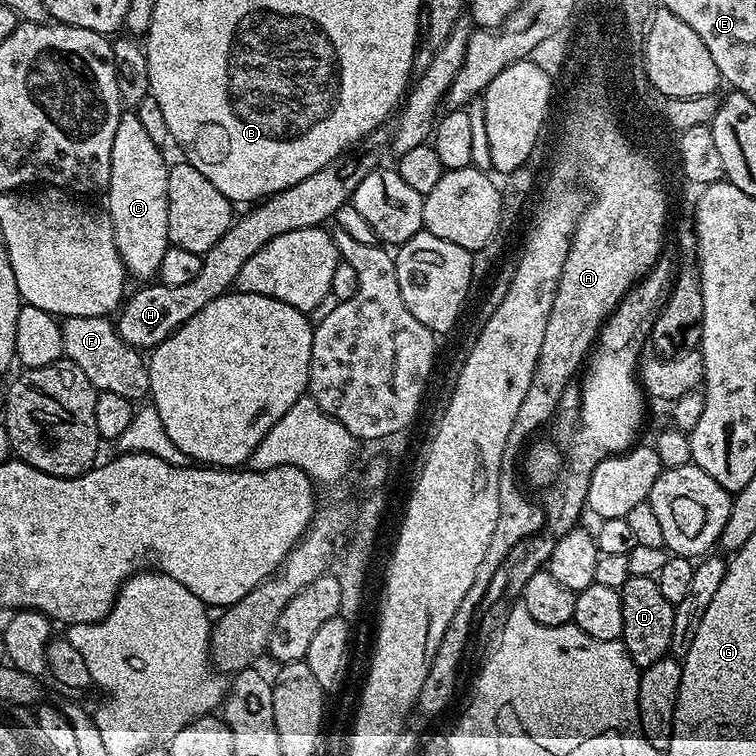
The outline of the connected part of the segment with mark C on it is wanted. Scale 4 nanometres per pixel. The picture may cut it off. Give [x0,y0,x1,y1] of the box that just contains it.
[106,111,170,280]

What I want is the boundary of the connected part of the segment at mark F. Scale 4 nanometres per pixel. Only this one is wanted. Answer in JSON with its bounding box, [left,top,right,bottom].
[60,316,150,402]

